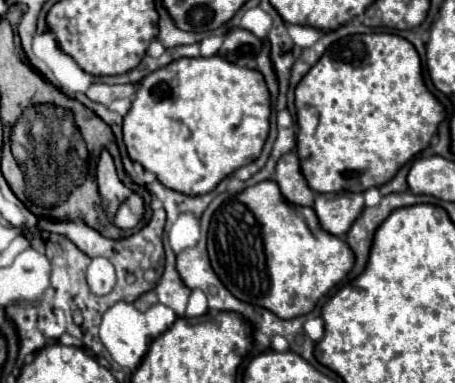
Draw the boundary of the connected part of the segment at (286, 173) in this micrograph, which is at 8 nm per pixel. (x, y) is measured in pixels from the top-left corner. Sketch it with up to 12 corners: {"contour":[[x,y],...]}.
{"contour":[[294,151],[276,163],[274,181],[292,205],[312,207],[314,191]]}

